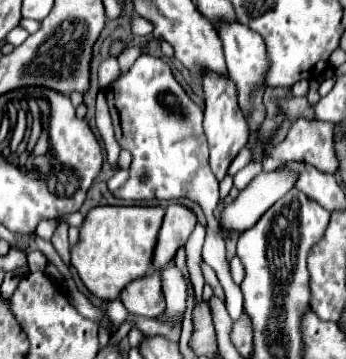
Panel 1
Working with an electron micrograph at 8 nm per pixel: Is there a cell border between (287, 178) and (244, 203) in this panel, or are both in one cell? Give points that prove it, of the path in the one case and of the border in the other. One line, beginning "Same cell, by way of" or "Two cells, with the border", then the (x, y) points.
Same cell, by way of (265, 189)

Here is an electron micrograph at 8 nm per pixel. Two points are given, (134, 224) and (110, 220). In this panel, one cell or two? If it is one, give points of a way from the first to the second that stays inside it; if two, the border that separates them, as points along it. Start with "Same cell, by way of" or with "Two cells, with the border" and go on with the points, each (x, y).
Same cell, by way of (121, 228)

